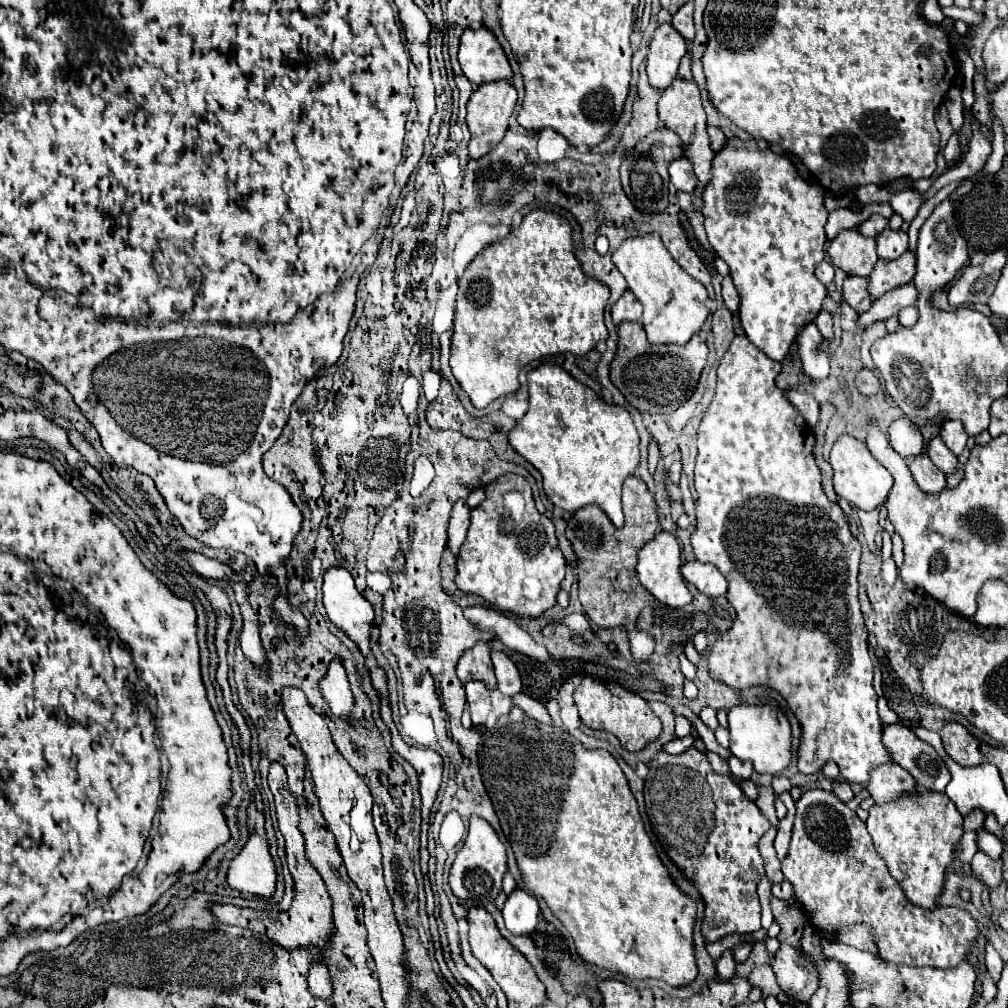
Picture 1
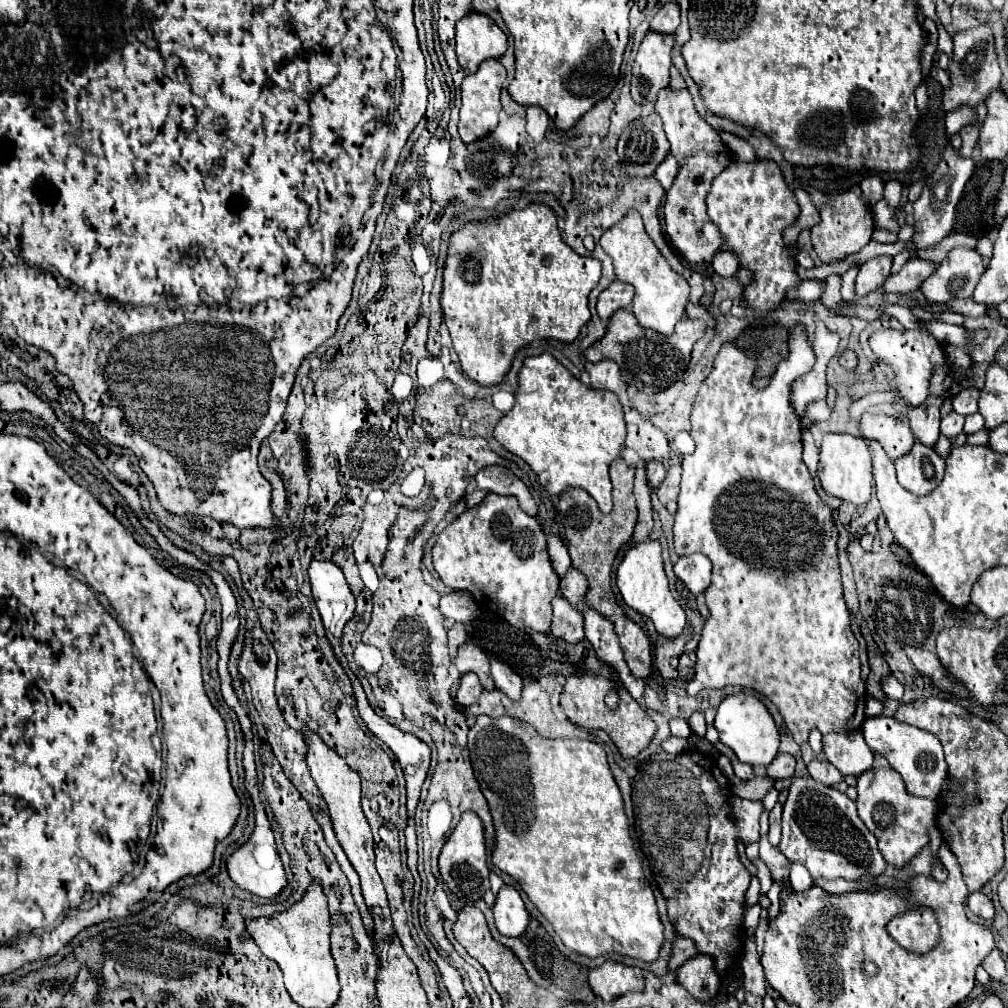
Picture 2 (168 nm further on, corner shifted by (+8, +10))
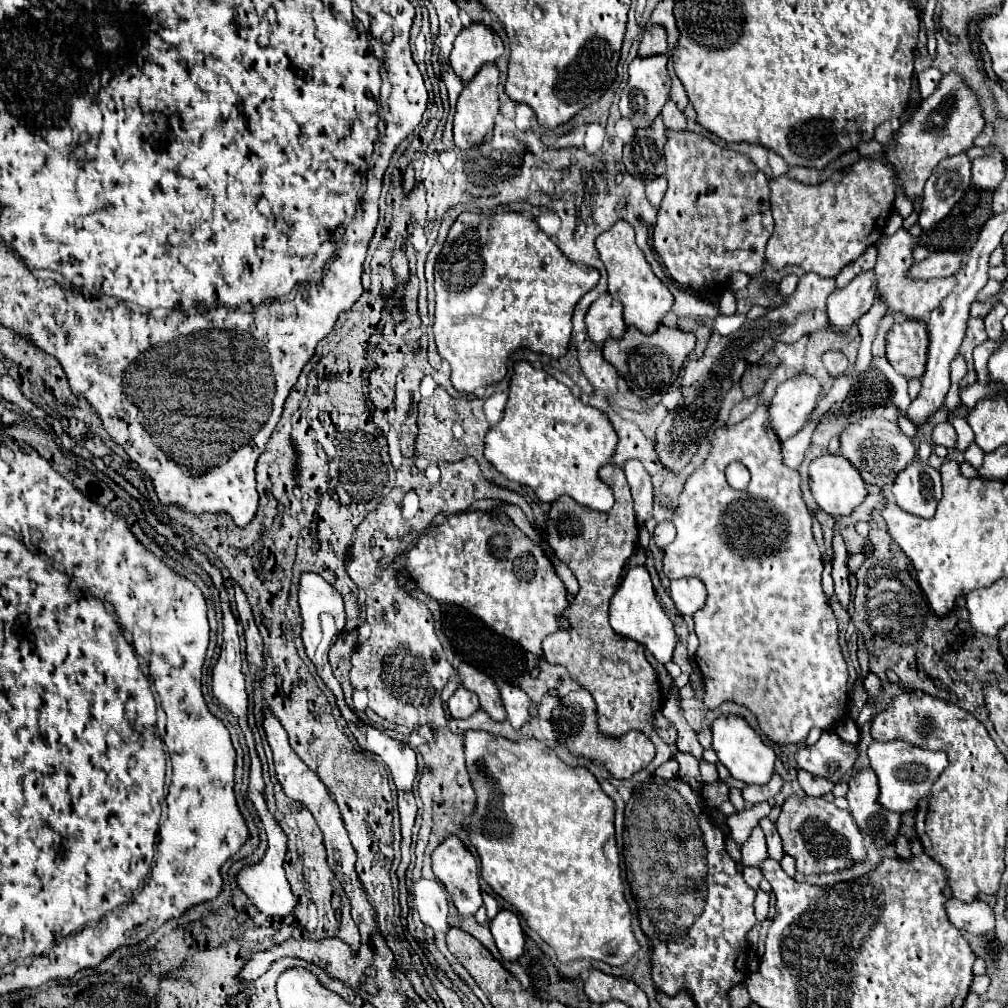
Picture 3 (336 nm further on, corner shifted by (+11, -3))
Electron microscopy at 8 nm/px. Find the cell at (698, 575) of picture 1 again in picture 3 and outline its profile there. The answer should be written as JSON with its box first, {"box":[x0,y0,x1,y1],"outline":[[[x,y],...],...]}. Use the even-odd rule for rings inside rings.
{"box":[669,578,707,616],"outline":[[[679,578],[679,580],[671,580],[669,592],[671,592],[671,600],[675,602],[677,610],[683,616],[691,616],[701,606],[705,606],[707,590],[705,590],[705,584],[699,578]]]}

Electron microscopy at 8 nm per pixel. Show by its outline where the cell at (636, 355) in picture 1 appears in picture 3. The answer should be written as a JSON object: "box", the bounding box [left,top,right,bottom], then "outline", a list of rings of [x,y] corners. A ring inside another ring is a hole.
{"box":[603,326,695,398],"outline":[[[629,326],[623,338],[619,340],[609,338],[603,344],[603,358],[611,366],[615,366],[615,370],[619,370],[621,378],[627,380],[631,392],[635,392],[641,398],[649,398],[679,378],[679,370],[693,348],[695,348],[695,334],[683,332],[679,328],[661,326],[657,334],[645,336],[635,326]]]}

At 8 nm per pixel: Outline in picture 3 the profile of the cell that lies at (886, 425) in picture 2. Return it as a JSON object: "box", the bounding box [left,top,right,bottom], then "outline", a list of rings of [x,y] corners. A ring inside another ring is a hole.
{"box":[841,409,915,490],"outline":[[[867,409],[867,414],[861,414],[851,420],[851,424],[841,432],[841,454],[861,472],[863,480],[871,486],[883,490],[893,484],[893,478],[915,458],[915,446],[909,436],[905,436],[895,422],[875,416],[876,412]]]}

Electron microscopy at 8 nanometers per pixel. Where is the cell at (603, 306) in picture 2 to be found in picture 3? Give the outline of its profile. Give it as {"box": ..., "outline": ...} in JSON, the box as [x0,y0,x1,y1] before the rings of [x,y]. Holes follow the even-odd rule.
{"box":[585,294,627,346],"outline":[[[603,294],[601,298],[597,298],[597,302],[591,304],[585,316],[585,324],[587,324],[591,340],[599,346],[607,338],[621,338],[621,334],[627,328],[623,322],[621,302],[609,294]]]}

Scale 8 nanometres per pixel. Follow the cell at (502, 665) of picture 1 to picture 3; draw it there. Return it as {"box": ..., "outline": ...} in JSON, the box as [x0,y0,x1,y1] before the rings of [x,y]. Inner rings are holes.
{"box":[499,684,529,730],"outline":[[[511,684],[501,686],[499,692],[501,692],[503,706],[507,710],[507,720],[511,722],[513,728],[519,730],[529,720],[529,698],[527,698],[527,694],[521,688],[511,686]]]}

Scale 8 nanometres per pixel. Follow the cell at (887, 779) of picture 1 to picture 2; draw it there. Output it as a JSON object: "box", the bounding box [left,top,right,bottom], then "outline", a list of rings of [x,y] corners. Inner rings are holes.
{"box":[822,729,874,777],"outline":[[[862,729],[856,733],[828,733],[822,737],[824,757],[842,773],[858,777],[872,767],[874,755],[868,749]]]}

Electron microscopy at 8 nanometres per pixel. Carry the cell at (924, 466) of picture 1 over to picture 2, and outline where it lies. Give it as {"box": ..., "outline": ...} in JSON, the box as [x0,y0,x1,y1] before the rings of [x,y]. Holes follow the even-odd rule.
{"box":[894,443,944,495],"outline":[[[914,443],[910,453],[894,461],[898,483],[914,495],[932,493],[944,477],[944,459],[926,445]]]}

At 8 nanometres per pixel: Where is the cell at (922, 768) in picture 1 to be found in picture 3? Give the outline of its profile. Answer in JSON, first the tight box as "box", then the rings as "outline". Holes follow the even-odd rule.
{"box":[869,740,949,812],"outline":[[[891,740],[891,742],[871,742],[869,750],[869,762],[871,768],[875,770],[879,778],[879,788],[881,788],[881,804],[887,810],[893,812],[909,812],[915,810],[921,798],[927,798],[931,792],[931,786],[939,778],[941,770],[949,764],[945,752],[933,752],[933,750],[923,750],[915,744],[903,742],[903,740]]]}

